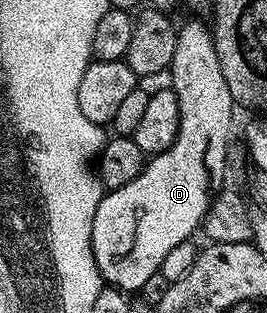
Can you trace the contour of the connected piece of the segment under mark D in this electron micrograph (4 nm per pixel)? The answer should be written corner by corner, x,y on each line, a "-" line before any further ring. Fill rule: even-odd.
187,22
175,31
173,60
169,67
171,82
169,89
177,96
179,105
179,127
173,144
167,150
154,155
144,165
142,172
129,184
116,190
107,190
97,204
97,212
91,225
91,247
99,276
108,287
124,292
139,290
151,277
159,274
165,256
177,244
190,242
203,225
207,210
213,201
211,177
223,170
227,162
227,141
231,138
231,113
237,110
237,104
221,76
220,61
217,60
217,48
213,30
203,22

